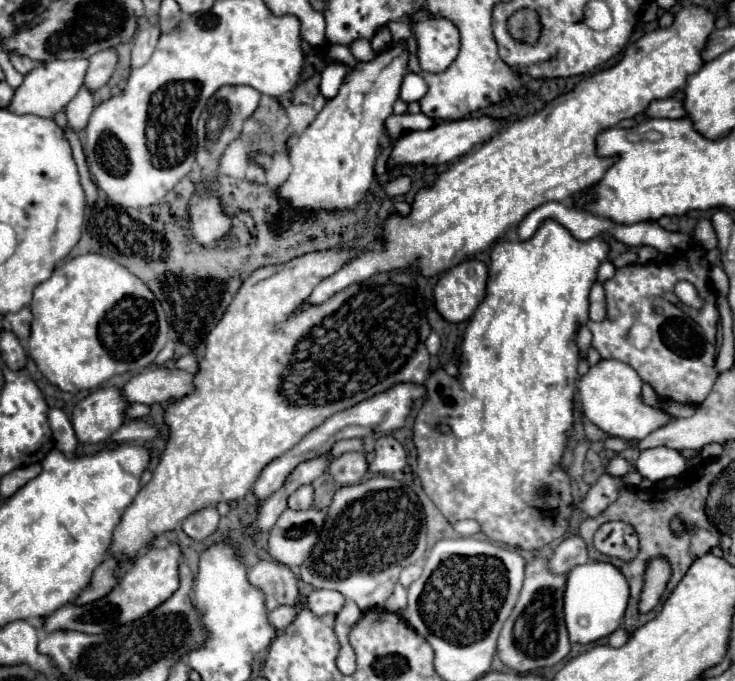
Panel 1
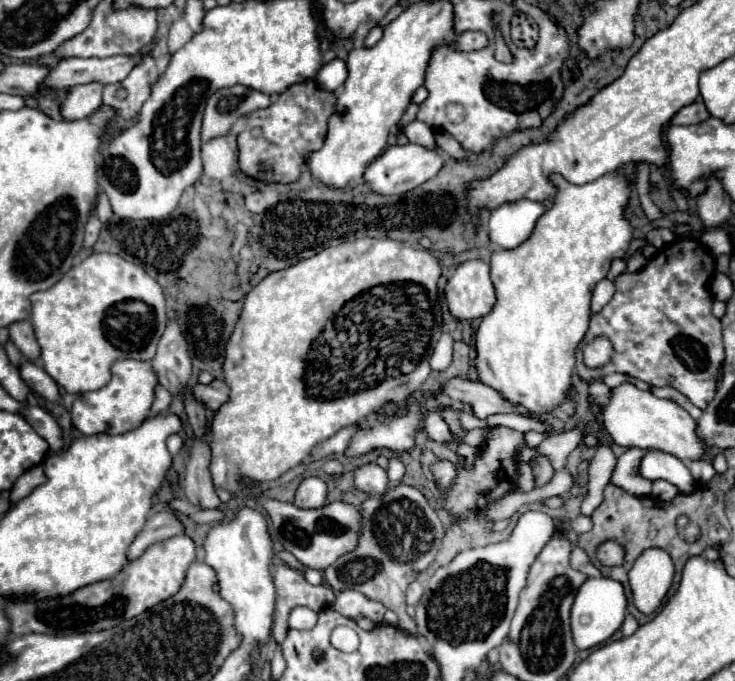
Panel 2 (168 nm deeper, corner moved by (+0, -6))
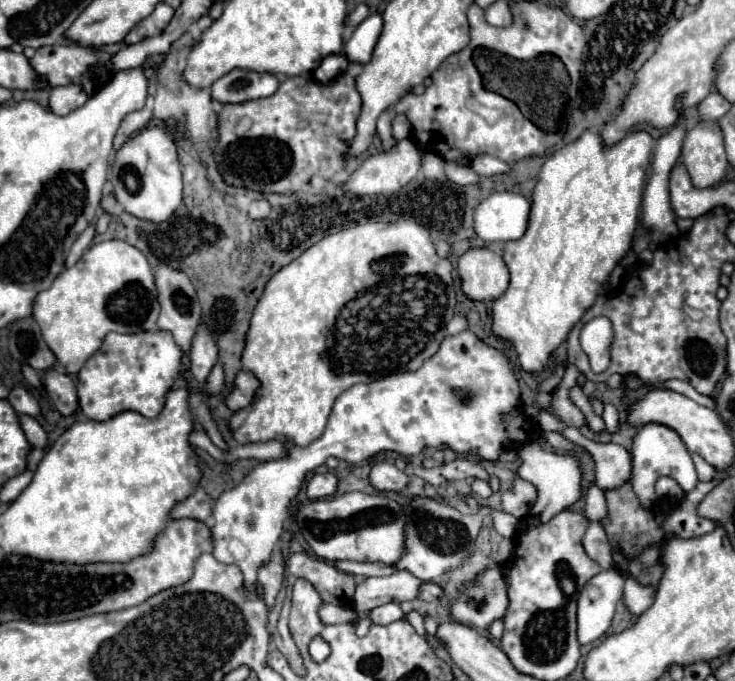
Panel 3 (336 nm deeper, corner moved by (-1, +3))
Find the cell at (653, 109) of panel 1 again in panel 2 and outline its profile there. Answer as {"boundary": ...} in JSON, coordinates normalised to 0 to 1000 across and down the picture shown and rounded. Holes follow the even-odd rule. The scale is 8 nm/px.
{"boundary":[[[947,147],[944,153],[928,159],[928,162],[914,173],[914,182],[952,182],[952,179],[958,179],[961,173],[966,173],[963,159],[958,156],[955,147]]]}

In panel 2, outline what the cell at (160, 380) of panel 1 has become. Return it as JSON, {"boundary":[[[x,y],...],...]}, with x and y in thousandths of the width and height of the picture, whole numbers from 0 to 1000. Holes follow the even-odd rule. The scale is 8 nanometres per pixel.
{"boundary":[[[291,558],[283,567],[267,564],[267,584],[272,584],[272,590],[278,590],[288,602],[297,602],[302,593],[307,593],[310,579],[313,579],[313,570],[305,558]]]}

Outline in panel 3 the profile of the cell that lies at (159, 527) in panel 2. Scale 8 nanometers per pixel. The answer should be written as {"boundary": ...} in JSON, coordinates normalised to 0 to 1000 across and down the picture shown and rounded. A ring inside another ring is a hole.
{"boundary":[[[268,715],[265,724],[260,724],[254,733],[244,736],[233,747],[230,759],[233,762],[249,762],[249,759],[254,759],[254,762],[265,762],[265,765],[279,765],[287,756],[287,747],[290,747],[287,730],[273,715]]]}

